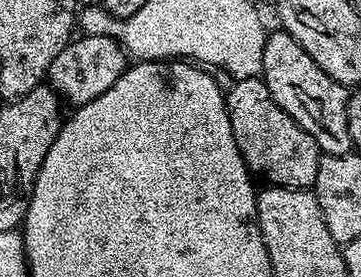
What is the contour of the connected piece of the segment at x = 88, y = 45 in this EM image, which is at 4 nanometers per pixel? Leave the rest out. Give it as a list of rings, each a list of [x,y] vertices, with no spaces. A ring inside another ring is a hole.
[[[81,35],[70,40],[69,44],[55,55],[55,63],[49,68],[48,84],[56,91],[57,96],[70,101],[70,106],[86,105],[91,99],[99,99],[107,87],[115,84],[129,68],[131,61],[116,37],[104,37],[103,35]]]

